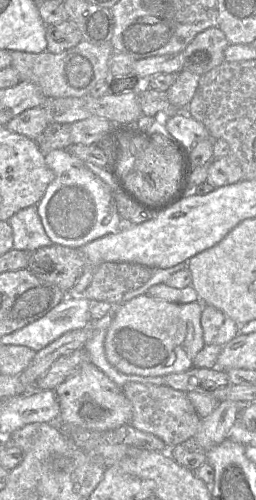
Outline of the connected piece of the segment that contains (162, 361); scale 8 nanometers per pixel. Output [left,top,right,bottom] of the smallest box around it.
[105,294,205,377]

